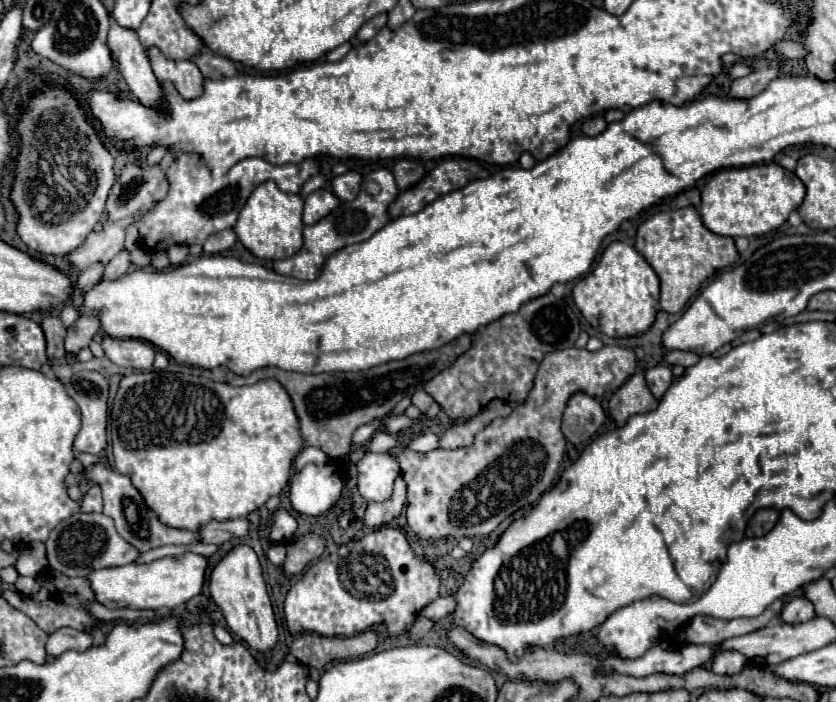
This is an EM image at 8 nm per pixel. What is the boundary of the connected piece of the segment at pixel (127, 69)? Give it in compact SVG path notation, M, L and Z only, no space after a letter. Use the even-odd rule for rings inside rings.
M111 18L107 40L111 54L121 64L121 76L137 100L147 108L155 108L161 116L169 116L171 112L167 108L165 90L151 70L151 62L139 44L137 32L117 26L117 22Z

